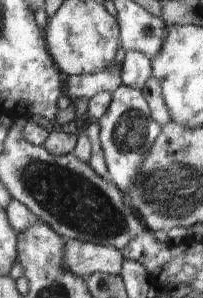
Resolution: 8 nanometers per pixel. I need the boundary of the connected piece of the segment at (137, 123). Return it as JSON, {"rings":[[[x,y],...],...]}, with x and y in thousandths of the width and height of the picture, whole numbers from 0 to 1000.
{"rings":[[[591,282],[547,312],[552,329],[532,369],[483,403],[493,419],[488,466],[542,607],[611,651],[626,651],[714,517],[783,453],[793,423],[749,403],[729,346],[690,299]]]}

